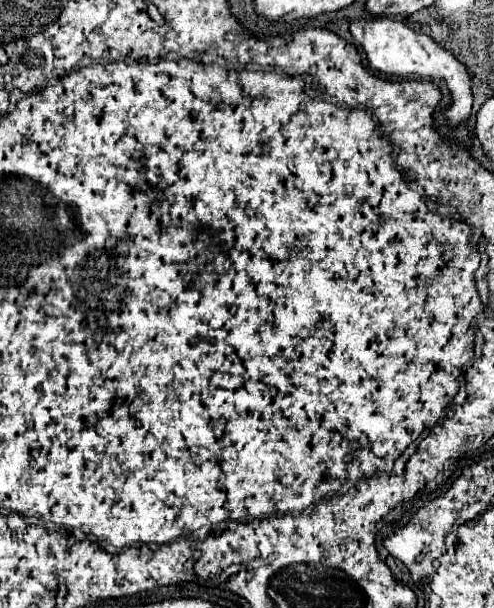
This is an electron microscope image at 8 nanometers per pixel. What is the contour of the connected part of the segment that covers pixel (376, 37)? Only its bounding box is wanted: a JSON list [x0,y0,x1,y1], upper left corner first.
[349,17,473,125]

